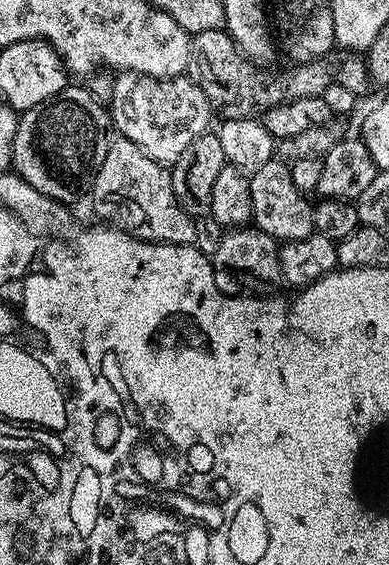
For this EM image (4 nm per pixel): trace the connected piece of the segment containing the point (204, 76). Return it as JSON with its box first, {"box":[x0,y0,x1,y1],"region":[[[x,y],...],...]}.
{"box":[189,29,371,119],"region":[[[226,29],[210,30],[194,35],[191,39],[191,65],[189,67],[190,77],[205,92],[212,111],[220,119],[225,118],[249,118],[269,109],[271,106],[279,106],[282,102],[292,102],[298,98],[322,97],[329,84],[344,85],[356,96],[363,96],[368,88],[371,88],[369,72],[366,61],[355,52],[334,50],[315,61],[300,62],[288,65],[288,70],[279,70],[266,82],[263,74],[256,63],[250,62],[244,54],[239,51],[236,44],[227,35]]]}

